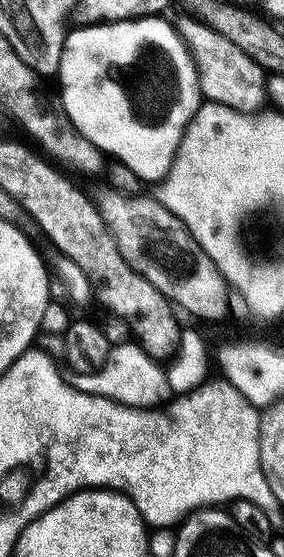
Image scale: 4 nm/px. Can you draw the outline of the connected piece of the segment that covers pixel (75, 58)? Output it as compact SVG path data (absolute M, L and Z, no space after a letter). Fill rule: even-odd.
M148 17L76 26L76 31L66 32L57 72L57 80L63 86L63 111L68 121L93 146L100 147L105 154L112 155L112 160L129 168L139 181L162 181L171 168L171 160L179 152L175 139L155 139L151 127L143 127L143 123L131 115L135 103L151 103L151 99L155 99L155 107L159 107L159 103L171 103L171 95L175 95L171 79L175 79L175 38L179 33L165 20ZM143 43L167 51L167 59L159 59L155 75L151 75L151 67L147 67L147 71L139 67L139 47L143 47ZM139 83L143 83L147 91L139 91Z

